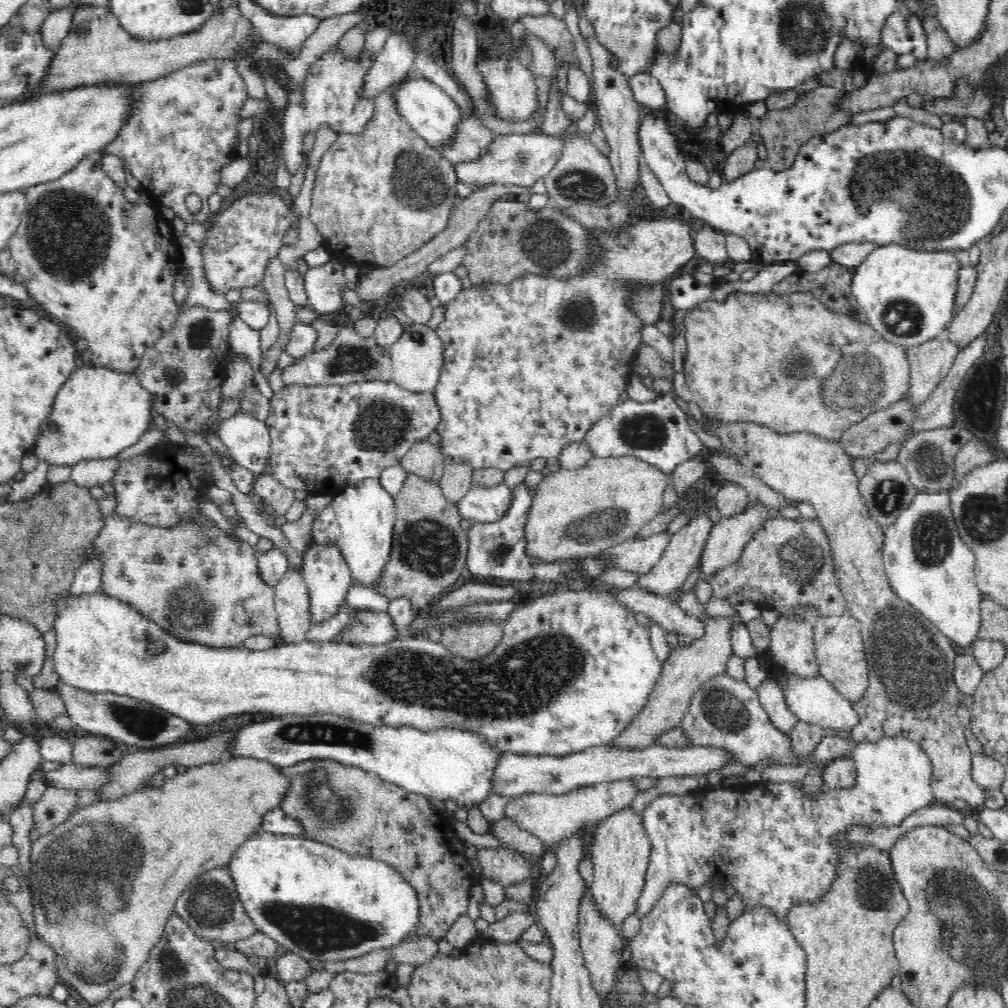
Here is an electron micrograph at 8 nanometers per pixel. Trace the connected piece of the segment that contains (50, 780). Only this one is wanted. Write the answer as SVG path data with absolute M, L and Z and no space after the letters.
M71 762L58 766L54 770L44 771L44 780L47 787L61 789L93 789L103 781L102 768L82 768Z

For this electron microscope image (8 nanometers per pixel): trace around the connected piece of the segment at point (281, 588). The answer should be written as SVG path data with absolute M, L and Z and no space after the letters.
M288 570L276 584L273 584L273 588L278 634L288 643L297 643L306 640L306 634L310 632L315 620L314 613L312 613L311 595L303 574L298 571Z

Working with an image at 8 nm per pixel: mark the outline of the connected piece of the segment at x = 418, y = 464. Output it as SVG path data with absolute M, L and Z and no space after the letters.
M422 439L414 443L400 458L401 466L408 475L417 475L428 482L437 483L442 477L444 458L439 446Z

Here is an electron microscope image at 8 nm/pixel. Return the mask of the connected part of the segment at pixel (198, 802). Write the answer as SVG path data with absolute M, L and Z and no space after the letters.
M232 754L217 762L204 763L199 767L181 770L173 778L165 778L160 788L142 788L116 800L116 802L96 801L83 809L75 808L67 814L64 822L60 822L58 826L53 826L51 832L47 835L42 834L32 841L27 880L33 906L35 933L40 941L44 942L46 946L51 946L55 951L55 964L60 981L70 984L75 992L78 992L90 1006L94 1002L104 1000L114 988L119 988L123 984L130 984L134 980L136 972L146 962L152 946L163 936L166 921L169 916L175 913L175 900L182 892L185 884L199 874L212 869L226 867L230 871L230 862L238 848L253 834L262 830L266 814L282 807L282 802L290 794L294 781L294 779L290 780L282 768L283 766L278 763L254 757L254 755Z

